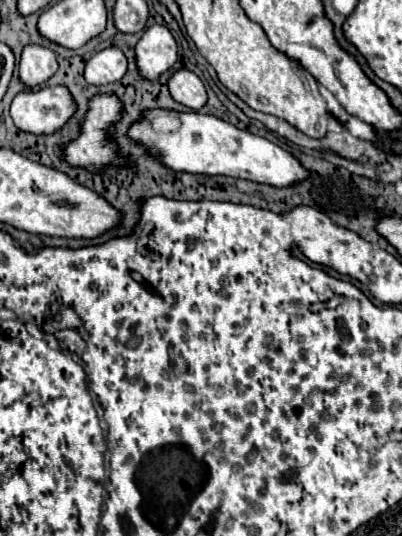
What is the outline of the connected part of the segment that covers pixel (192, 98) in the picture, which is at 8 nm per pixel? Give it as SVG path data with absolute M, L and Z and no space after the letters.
M178 69L168 79L168 89L174 101L198 111L206 105L206 89L196 73L188 69Z

